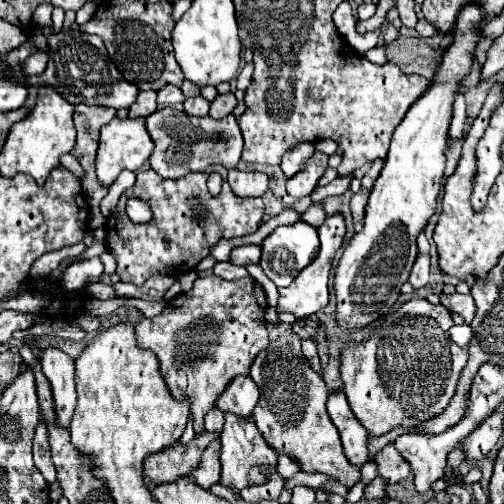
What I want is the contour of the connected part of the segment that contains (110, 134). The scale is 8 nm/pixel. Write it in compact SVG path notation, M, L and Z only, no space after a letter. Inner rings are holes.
M114 118L112 122L108 122L102 128L102 134L100 134L100 146L98 146L98 156L96 156L98 182L102 186L110 188L112 182L118 178L118 174L122 170L136 172L150 158L152 148L154 148L154 142L152 142L150 134L146 132L146 126L144 126L142 118L136 118L136 120L132 120L132 118L126 118L126 120Z

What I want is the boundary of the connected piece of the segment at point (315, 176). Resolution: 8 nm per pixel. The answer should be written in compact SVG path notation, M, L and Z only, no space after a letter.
M314 152L314 156L304 164L304 168L286 182L288 194L296 200L310 196L310 192L318 186L318 180L328 168L328 156L322 152Z

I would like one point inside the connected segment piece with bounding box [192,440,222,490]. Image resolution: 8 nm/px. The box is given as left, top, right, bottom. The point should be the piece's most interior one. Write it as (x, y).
(208, 473)

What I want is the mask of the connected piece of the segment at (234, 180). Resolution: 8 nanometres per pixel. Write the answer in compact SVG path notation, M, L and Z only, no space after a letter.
M228 170L228 182L236 196L254 198L264 196L268 190L268 176L262 172L242 172L242 170Z

